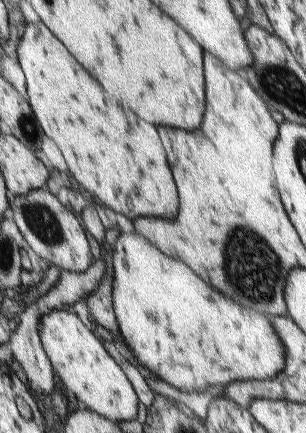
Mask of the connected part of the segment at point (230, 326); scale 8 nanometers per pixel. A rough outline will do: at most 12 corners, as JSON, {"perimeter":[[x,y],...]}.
{"perimeter":[[141,234],[112,305],[135,357],[184,391],[271,379],[286,349]]}

